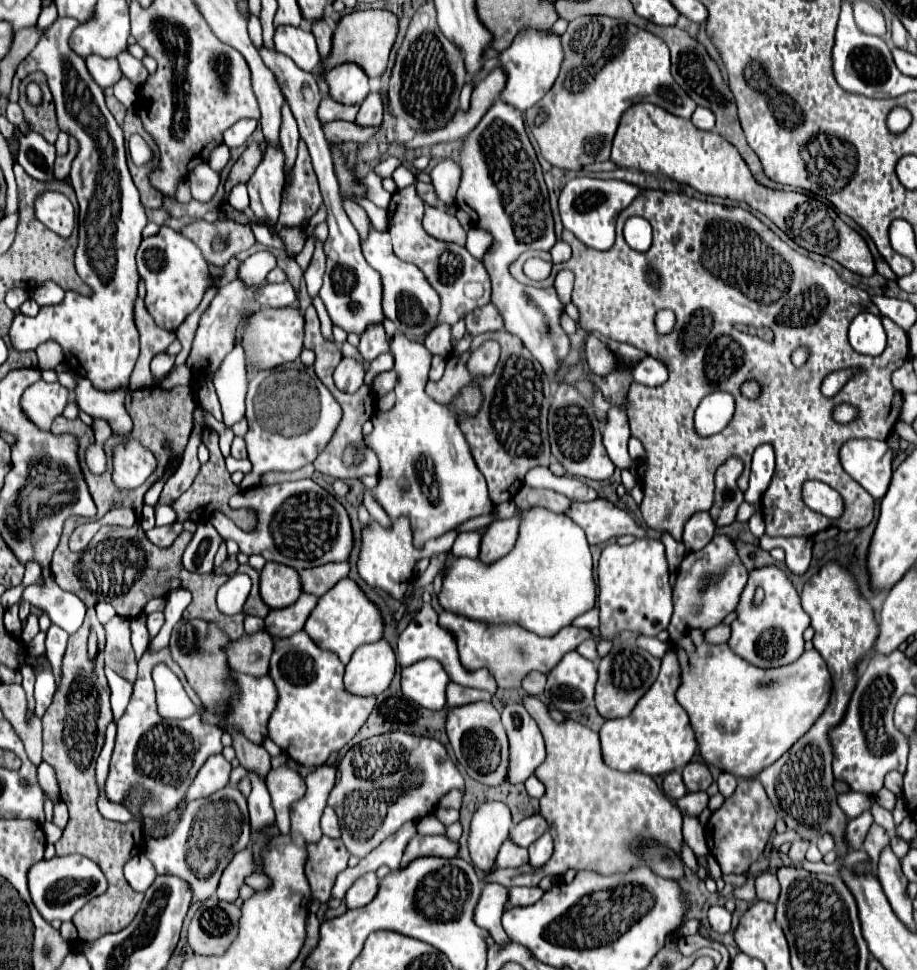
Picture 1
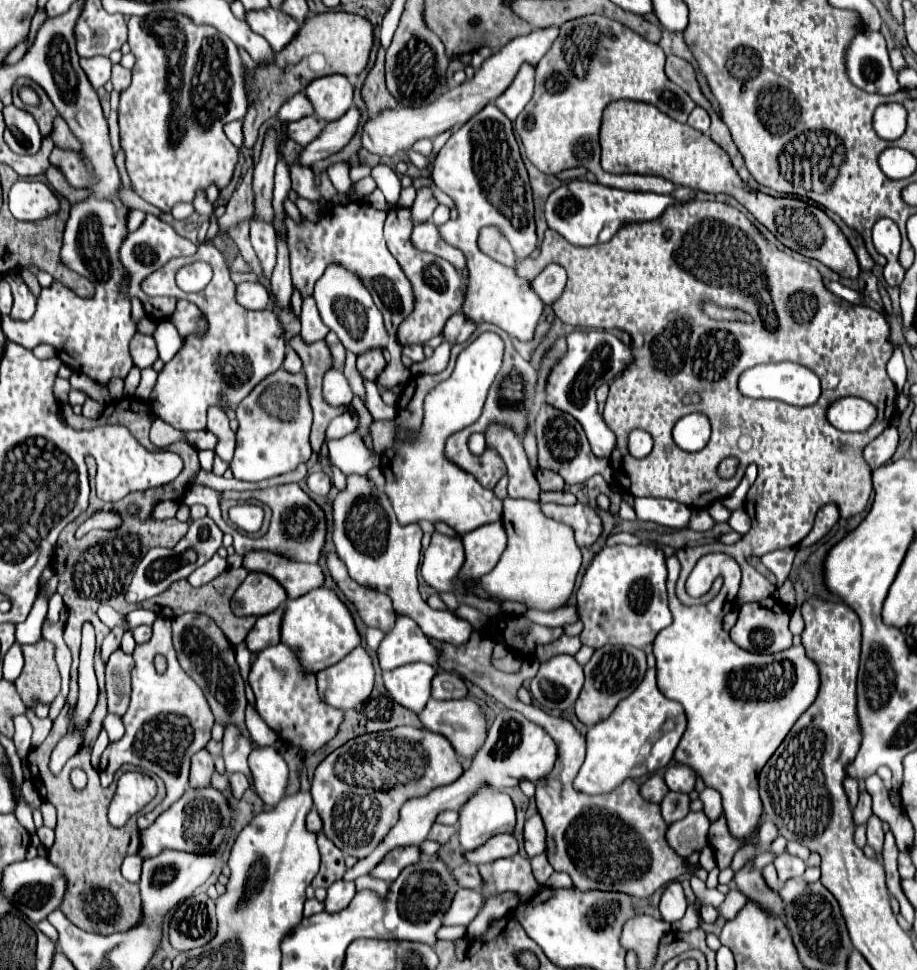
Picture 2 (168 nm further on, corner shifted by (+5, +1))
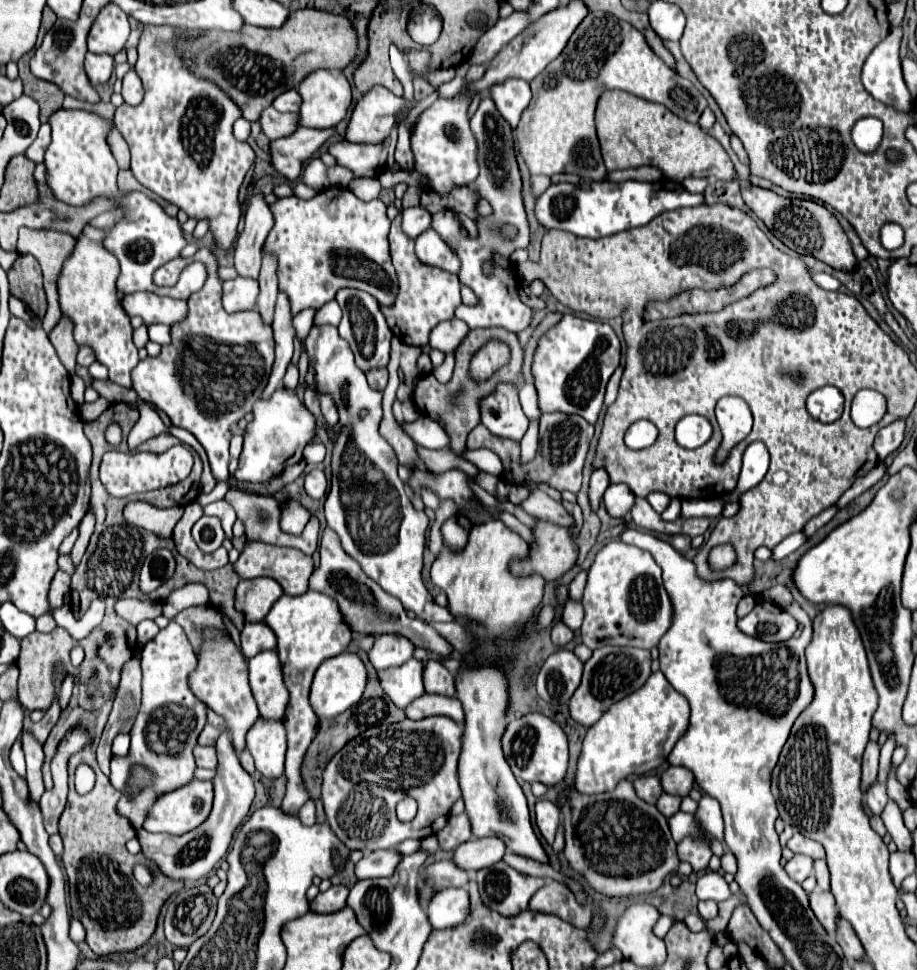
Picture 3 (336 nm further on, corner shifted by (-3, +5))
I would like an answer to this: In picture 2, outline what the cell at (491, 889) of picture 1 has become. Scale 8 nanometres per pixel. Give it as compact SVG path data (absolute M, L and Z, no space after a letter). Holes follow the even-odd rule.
M466 888L458 890L452 898L450 908L442 916L442 924L444 926L458 926L458 924L468 926L474 920L476 912L480 910L482 902L484 902L484 898L480 898L478 892L466 890Z

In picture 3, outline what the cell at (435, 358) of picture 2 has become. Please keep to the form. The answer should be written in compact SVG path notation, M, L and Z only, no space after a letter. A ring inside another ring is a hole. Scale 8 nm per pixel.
M446 354L444 362L432 370L432 376L438 382L448 382L452 378L452 370L454 370L454 354Z

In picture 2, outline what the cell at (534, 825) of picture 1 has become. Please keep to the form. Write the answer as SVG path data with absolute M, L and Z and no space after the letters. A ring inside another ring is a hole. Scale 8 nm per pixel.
M498 834L498 836L490 838L486 844L482 844L480 848L462 852L462 856L466 858L466 862L480 866L480 864L488 864L488 862L494 862L500 858L514 856L516 852L518 852L516 838L512 834Z

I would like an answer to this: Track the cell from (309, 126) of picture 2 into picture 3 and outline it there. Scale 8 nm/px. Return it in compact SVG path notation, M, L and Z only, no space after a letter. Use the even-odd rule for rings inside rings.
M272 106L262 112L260 124L262 124L264 134L266 134L270 140L284 138L284 136L294 134L294 132L298 130L298 128L296 128L296 114L292 114L292 112L282 114L282 112L274 110Z

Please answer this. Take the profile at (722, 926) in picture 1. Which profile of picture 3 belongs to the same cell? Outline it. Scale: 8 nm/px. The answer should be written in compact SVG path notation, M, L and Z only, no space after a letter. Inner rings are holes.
M706 900L706 902L700 902L700 904L698 904L698 912L700 912L700 916L702 916L704 920L712 920L712 918L716 918L716 914L718 914L718 906L716 906L714 900Z

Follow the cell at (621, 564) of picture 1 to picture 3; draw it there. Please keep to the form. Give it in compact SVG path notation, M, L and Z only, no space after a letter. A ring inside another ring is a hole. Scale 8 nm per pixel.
M622 540L608 542L588 570L584 588L584 624L580 628L582 642L596 650L604 644L652 648L668 632L672 622L672 602L664 590L660 566L650 552L630 546Z

